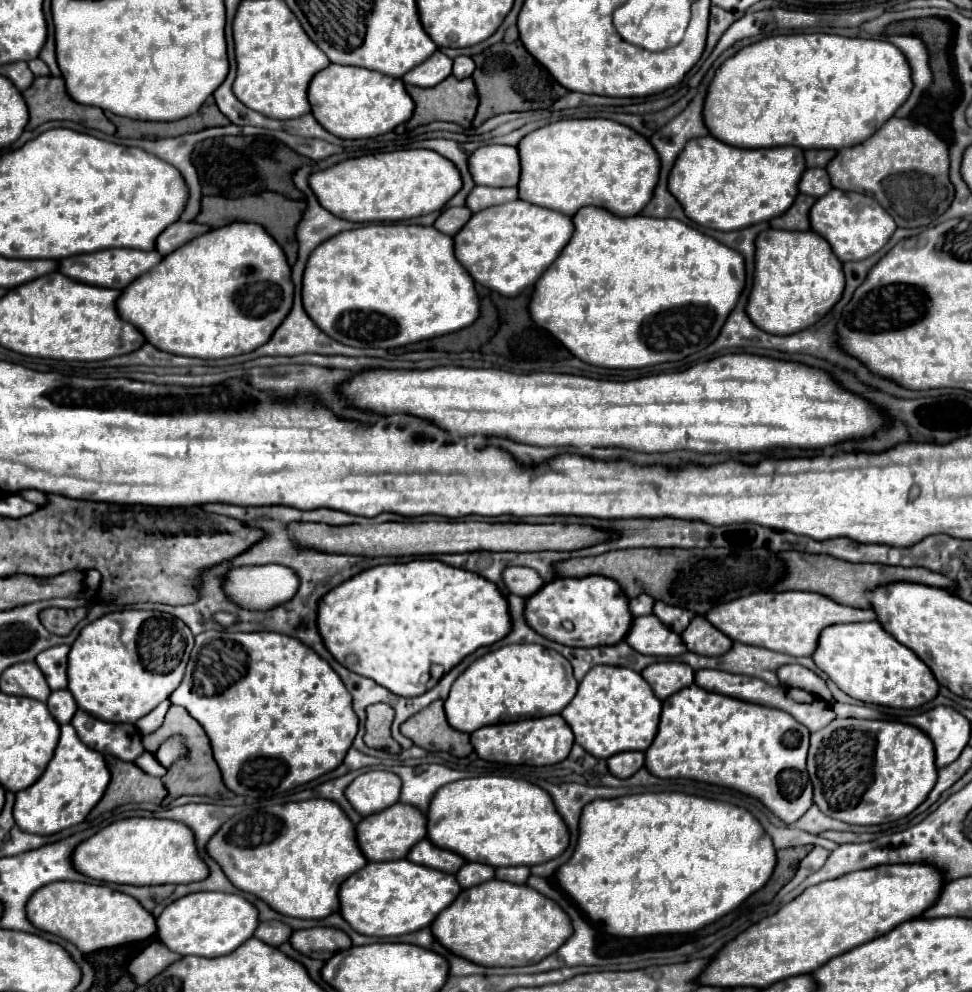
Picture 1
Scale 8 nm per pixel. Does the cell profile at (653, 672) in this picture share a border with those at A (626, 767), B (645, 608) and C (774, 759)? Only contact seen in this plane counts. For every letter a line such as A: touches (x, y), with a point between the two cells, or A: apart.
A: apart
B: apart
C: touches (677, 691)

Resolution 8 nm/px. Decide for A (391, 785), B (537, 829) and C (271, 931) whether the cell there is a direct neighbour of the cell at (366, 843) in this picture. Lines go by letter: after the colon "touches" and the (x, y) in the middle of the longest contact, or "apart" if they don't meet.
A: touches (381, 810)
B: touches (426, 825)
C: apart

